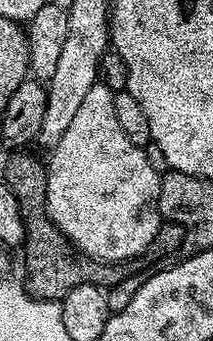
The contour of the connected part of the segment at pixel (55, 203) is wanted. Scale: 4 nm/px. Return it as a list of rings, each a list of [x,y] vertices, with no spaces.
[[[105,82],[94,84],[92,90],[84,94],[82,105],[76,109],[68,130],[64,130],[64,138],[60,138],[49,156],[50,162],[45,165],[47,214],[65,239],[82,254],[107,264],[141,257],[160,227],[157,202],[162,176],[146,157],[145,150],[133,144],[122,129],[114,92]]]

